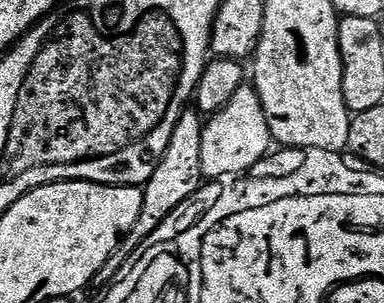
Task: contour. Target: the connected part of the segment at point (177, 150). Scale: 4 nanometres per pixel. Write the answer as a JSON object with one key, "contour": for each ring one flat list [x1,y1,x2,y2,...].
{"contour":[[189,106,179,115,177,126,173,130,173,138,169,138,169,146,153,174,142,185,143,205,141,218,124,236,122,247,138,249,143,246,149,236,161,226,169,214,175,210,194,192,204,186,205,177,201,168,201,138,203,137,204,117,194,107]]}

